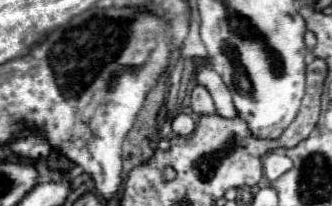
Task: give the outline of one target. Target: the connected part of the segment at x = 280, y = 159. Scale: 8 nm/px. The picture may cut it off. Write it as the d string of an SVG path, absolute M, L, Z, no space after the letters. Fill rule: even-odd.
M274 151L274 153L270 153L270 155L266 157L266 161L264 161L264 175L266 175L268 181L276 181L276 179L278 179L282 173L286 173L290 167L292 167L292 161L290 161L284 153Z

